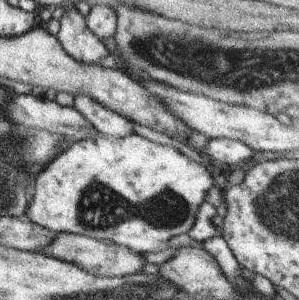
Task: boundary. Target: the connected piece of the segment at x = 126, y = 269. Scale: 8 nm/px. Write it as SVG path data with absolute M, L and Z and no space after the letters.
M65 232L56 233L47 247L35 249L35 252L49 255L49 257L56 257L61 261L67 261L67 263L75 263L79 269L83 269L83 271L87 271L91 275L97 275L97 277L128 276L133 278L141 275L141 269L146 263L140 253L127 249L127 247Z

